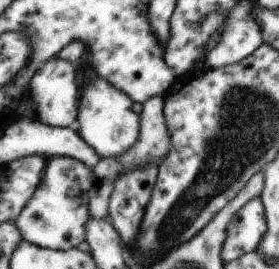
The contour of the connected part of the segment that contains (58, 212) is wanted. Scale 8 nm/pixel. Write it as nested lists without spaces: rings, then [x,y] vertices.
[[[54,158],[48,162],[42,186],[16,220],[26,242],[48,250],[74,250],[86,240],[86,222],[90,220],[90,190],[94,188],[92,168],[76,158]]]

